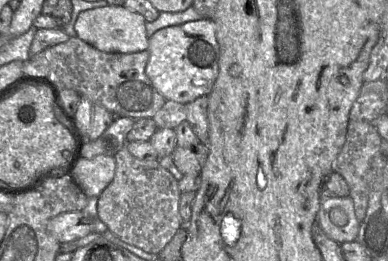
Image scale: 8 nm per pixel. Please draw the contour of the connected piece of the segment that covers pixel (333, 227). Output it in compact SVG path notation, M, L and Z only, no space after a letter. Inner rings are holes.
M348 196L322 198L317 223L329 238L342 244L357 240L361 222L356 218L353 200Z

